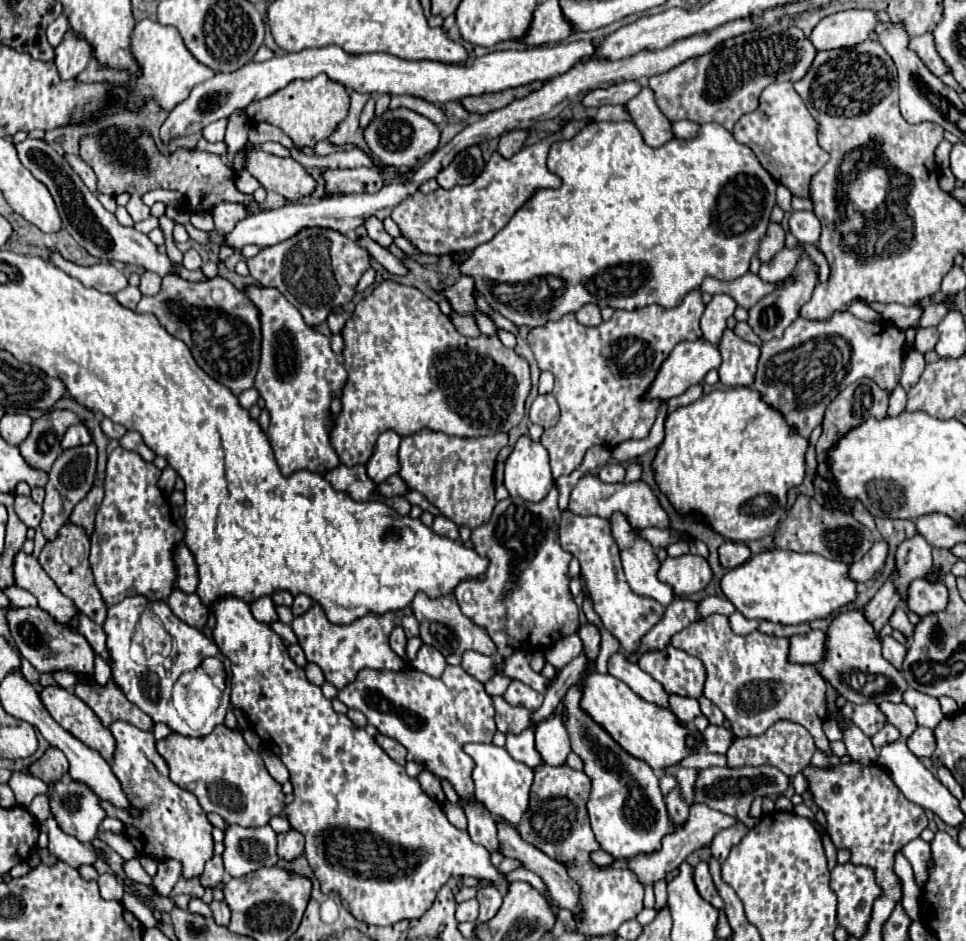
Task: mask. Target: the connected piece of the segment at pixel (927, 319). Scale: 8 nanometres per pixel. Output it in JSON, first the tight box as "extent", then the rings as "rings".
{"extent":[923,299,947,327],"rings":[[[923,299],[923,327],[931,327],[937,325],[947,313],[947,303],[941,301],[937,305],[933,305],[929,299]]]}

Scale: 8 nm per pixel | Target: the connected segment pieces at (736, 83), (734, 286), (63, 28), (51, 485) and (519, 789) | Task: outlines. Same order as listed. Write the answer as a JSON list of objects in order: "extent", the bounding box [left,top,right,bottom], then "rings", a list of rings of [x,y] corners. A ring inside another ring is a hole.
[{"extent":[649,23,817,131],"rings":[[[777,23],[777,25],[773,25],[773,27],[765,29],[765,31],[749,31],[745,35],[723,41],[721,45],[717,45],[717,49],[707,53],[705,57],[685,61],[679,67],[671,69],[669,73],[651,77],[649,87],[655,93],[657,107],[661,109],[661,113],[669,121],[689,119],[689,121],[695,121],[699,125],[701,123],[719,123],[727,131],[731,131],[733,125],[737,123],[737,119],[743,113],[749,113],[749,111],[757,109],[759,95],[767,85],[775,83],[775,81],[797,81],[797,79],[801,79],[807,73],[807,69],[811,67],[811,63],[815,59],[815,53],[817,53],[815,47],[803,35],[801,29],[797,29],[791,23]]]},{"extent":[701,271,781,309],"rings":[[[749,271],[741,277],[737,277],[735,281],[721,281],[715,277],[707,277],[701,285],[701,291],[705,289],[705,293],[725,293],[725,295],[733,297],[737,305],[751,309],[759,299],[769,295],[779,285],[781,283],[765,283],[759,279],[759,275]]]},{"extent":[47,15,69,47],"rings":[[[65,15],[57,17],[57,19],[47,27],[47,39],[49,39],[49,43],[51,43],[53,47],[57,47],[57,45],[63,41],[63,35],[67,33],[67,29],[69,29],[67,17],[65,17]]]},{"extent":[41,443,97,541],"rings":[[[93,443],[65,449],[57,461],[53,463],[53,469],[49,473],[49,483],[45,487],[45,503],[43,503],[43,519],[41,519],[41,529],[47,541],[53,541],[57,537],[57,529],[69,521],[69,513],[75,509],[75,505],[89,493],[95,481],[95,467],[97,467],[97,447]]]},{"extent":[463,743,533,825],"rings":[[[467,743],[463,751],[473,757],[473,783],[475,783],[475,799],[481,801],[493,815],[501,815],[509,823],[517,825],[529,803],[529,787],[533,783],[533,771],[521,761],[513,761],[505,747],[497,747],[493,743]]]}]

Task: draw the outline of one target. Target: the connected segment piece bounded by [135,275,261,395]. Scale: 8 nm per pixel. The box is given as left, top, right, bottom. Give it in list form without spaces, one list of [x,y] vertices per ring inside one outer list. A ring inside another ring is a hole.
[[[167,275],[161,291],[153,297],[143,297],[135,313],[155,315],[173,337],[181,339],[191,349],[197,365],[235,395],[253,387],[261,353],[261,321],[249,297],[227,279],[213,277],[205,283],[191,283],[177,275]],[[173,303],[177,309],[171,307]]]

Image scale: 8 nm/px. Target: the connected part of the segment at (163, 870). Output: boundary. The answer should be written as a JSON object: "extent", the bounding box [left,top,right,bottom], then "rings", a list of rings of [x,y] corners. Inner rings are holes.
{"extent":[153,859,181,897],"rings":[[[173,859],[161,861],[159,871],[153,877],[153,885],[159,897],[167,897],[179,879],[181,879],[181,861],[173,861]]]}

